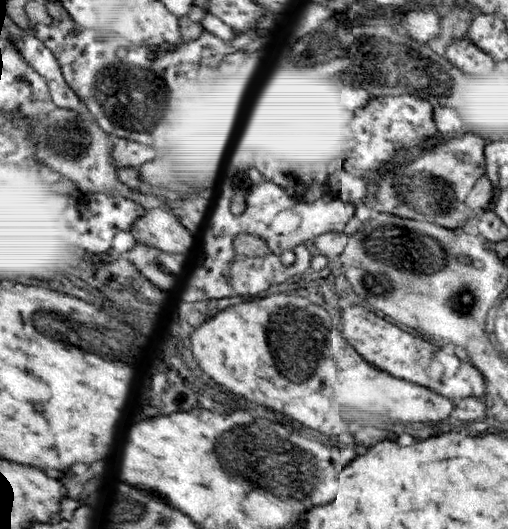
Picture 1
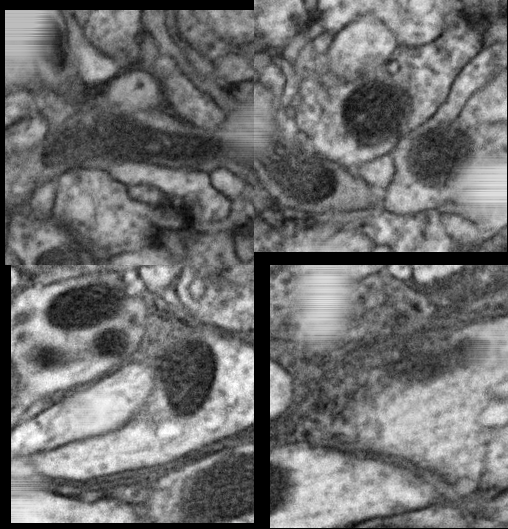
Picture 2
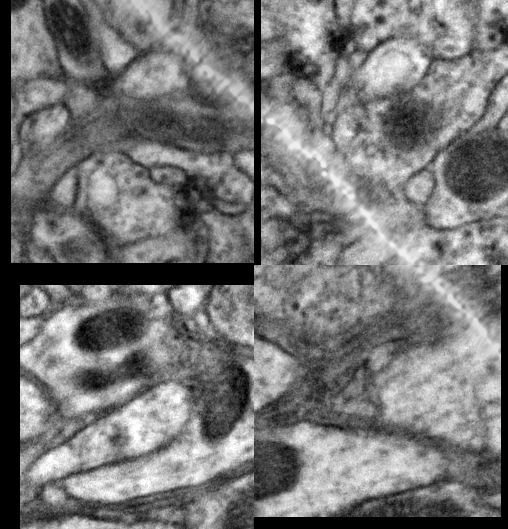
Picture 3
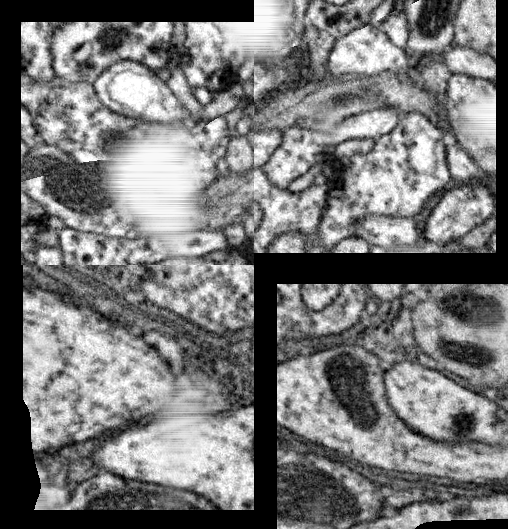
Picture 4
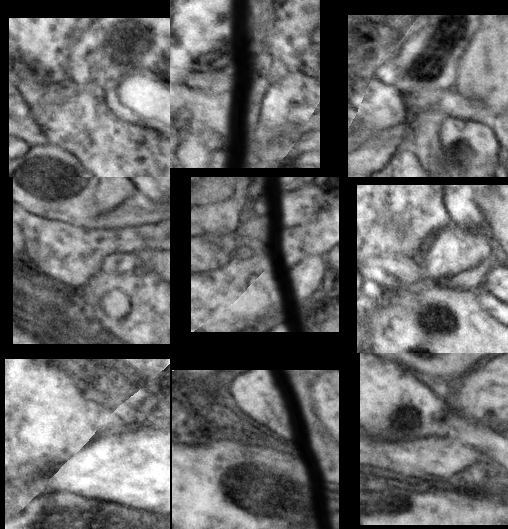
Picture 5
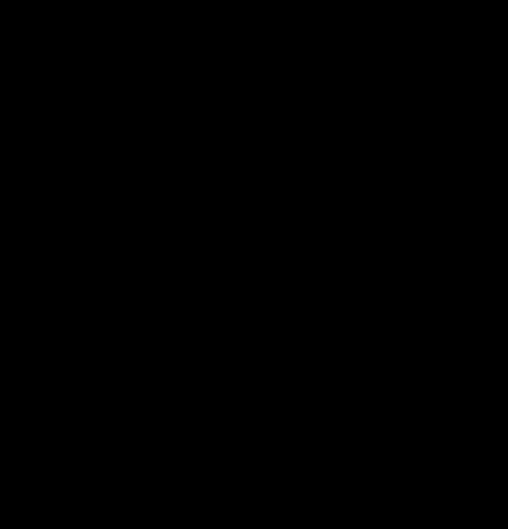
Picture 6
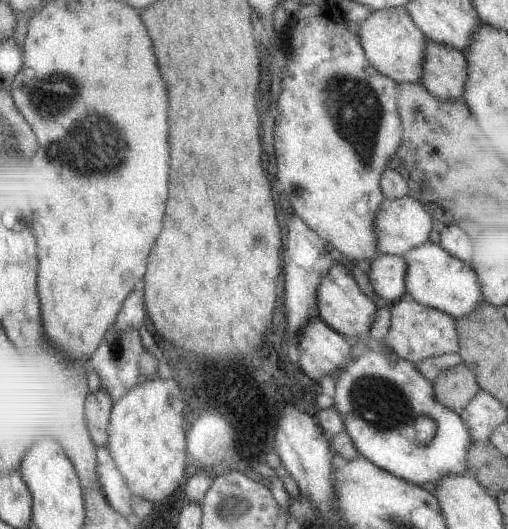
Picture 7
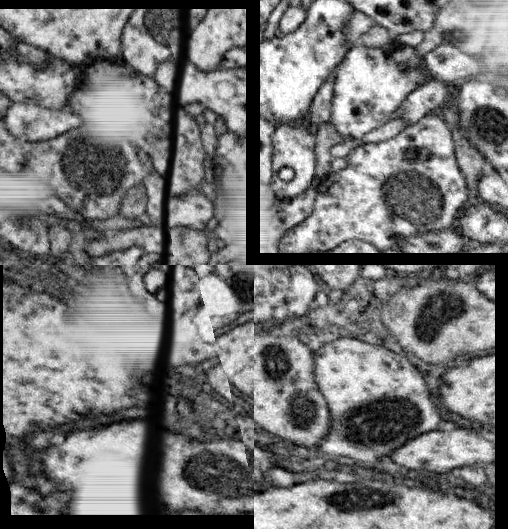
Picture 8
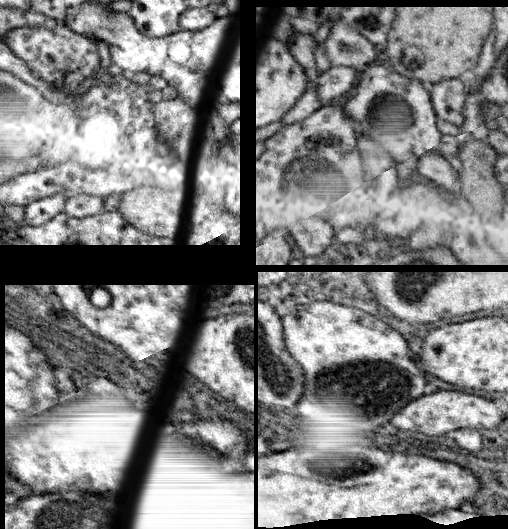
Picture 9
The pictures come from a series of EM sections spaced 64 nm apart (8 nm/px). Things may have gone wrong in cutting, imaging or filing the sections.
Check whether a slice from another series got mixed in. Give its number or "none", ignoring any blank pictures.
7

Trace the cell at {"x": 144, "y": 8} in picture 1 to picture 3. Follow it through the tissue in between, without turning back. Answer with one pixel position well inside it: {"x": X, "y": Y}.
{"x": 397, "y": 65}

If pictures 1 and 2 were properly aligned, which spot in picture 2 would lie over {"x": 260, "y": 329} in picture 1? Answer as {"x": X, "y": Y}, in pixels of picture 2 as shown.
{"x": 219, "y": 362}

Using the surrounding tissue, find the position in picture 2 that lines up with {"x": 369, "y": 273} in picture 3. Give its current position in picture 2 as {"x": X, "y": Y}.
{"x": 371, "y": 295}

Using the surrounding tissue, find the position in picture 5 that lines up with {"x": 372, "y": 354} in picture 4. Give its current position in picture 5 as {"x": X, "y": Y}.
{"x": 323, "y": 325}

